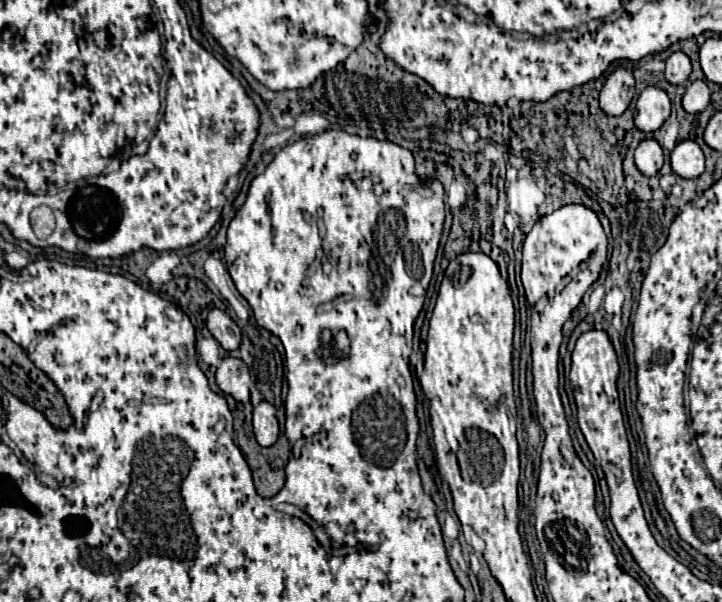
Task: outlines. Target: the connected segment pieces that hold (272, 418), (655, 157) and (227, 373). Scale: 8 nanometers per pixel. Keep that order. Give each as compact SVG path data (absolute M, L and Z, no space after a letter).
M261 401L253 409L253 431L257 437L257 443L263 447L271 447L279 437L279 423L275 415L275 407L267 401Z
M643 139L639 143L639 147L635 149L635 165L637 169L651 177L651 175L657 175L661 165L663 165L663 151L661 151L661 145L655 141L655 139Z
M225 357L217 367L217 385L223 393L231 395L239 403L249 401L249 367L237 357Z

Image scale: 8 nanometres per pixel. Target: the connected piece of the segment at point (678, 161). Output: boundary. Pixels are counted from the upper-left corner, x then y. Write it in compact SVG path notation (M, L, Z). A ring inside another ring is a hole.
M687 139L679 141L671 151L671 167L683 179L695 179L705 171L705 157L701 147Z

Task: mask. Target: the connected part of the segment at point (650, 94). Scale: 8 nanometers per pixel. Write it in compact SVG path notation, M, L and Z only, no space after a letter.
M645 87L637 99L635 125L645 133L657 131L671 113L669 97L659 87Z

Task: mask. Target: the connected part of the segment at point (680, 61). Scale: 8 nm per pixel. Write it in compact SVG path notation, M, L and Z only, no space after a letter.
M675 51L665 59L665 79L673 85L683 85L691 73L691 61L683 51Z

